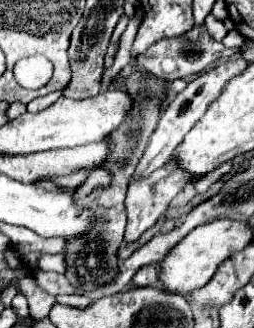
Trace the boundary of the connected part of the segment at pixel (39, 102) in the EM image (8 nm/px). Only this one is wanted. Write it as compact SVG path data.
M61 89L61 91L55 91L55 93L49 93L49 95L43 95L43 97L37 97L37 99L33 99L33 101L27 105L27 111L37 113L37 111L41 111L41 109L47 109L47 107L53 105L61 95L63 95L63 89Z

